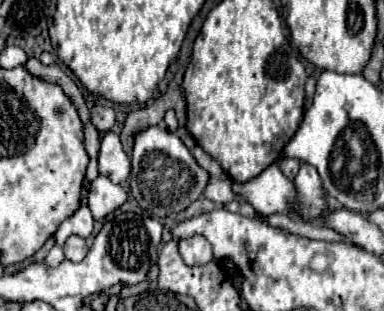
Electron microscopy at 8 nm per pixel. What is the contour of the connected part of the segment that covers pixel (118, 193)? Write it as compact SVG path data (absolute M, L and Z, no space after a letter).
M97 176L89 186L89 208L95 220L103 220L107 214L117 210L127 200L127 192L119 186L107 180L107 176Z

